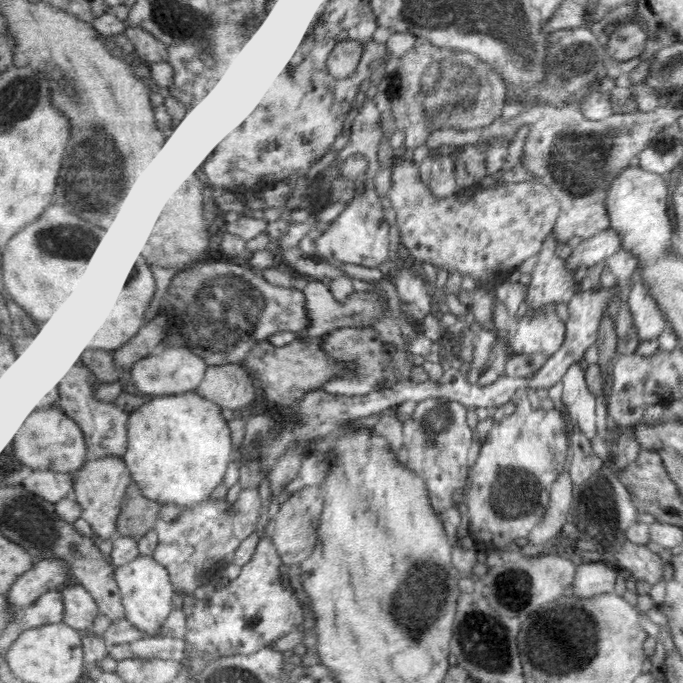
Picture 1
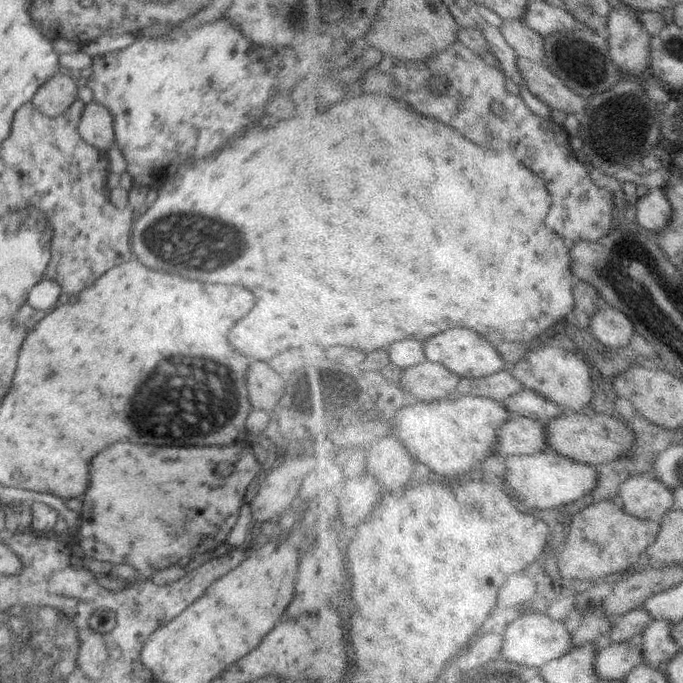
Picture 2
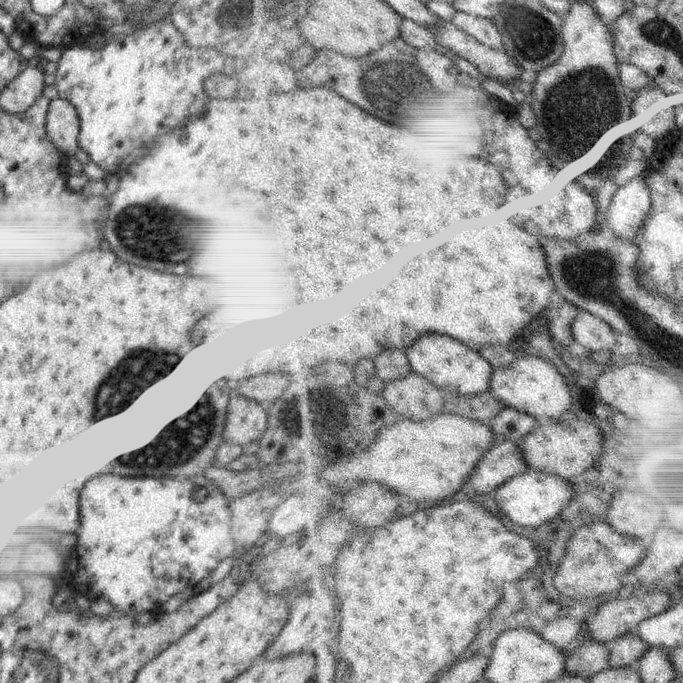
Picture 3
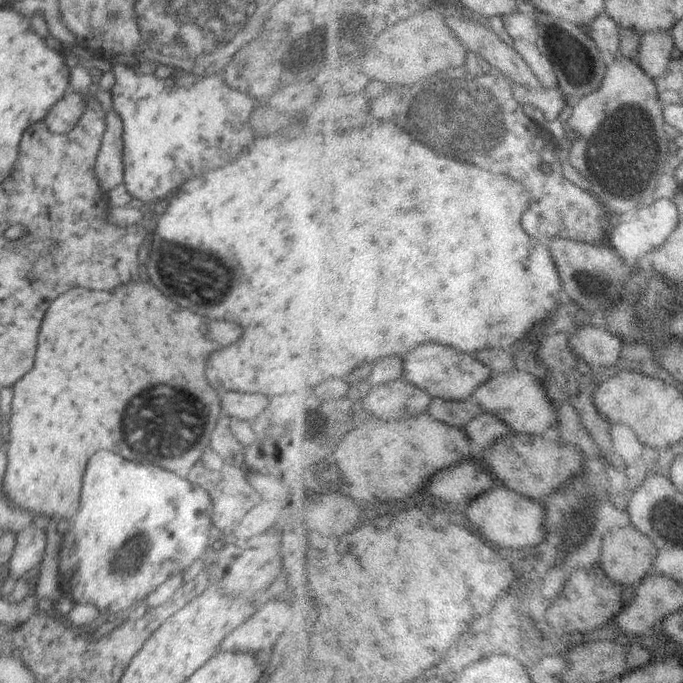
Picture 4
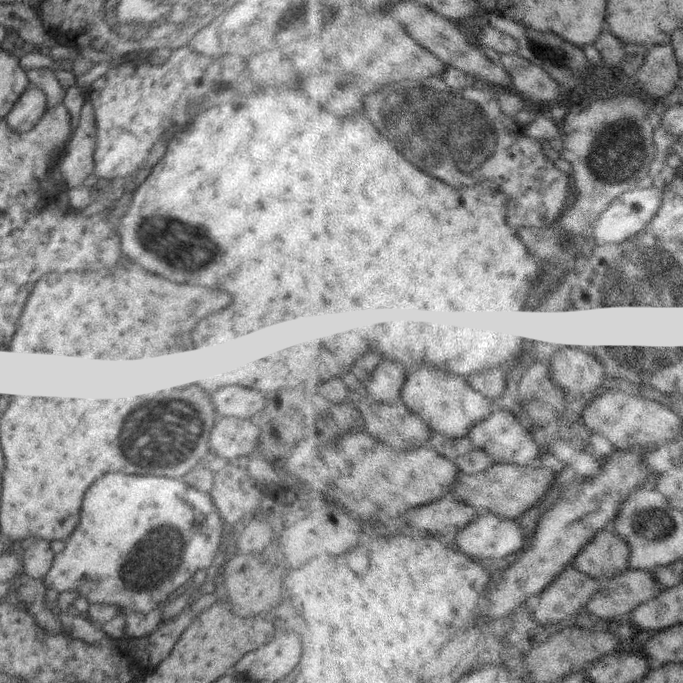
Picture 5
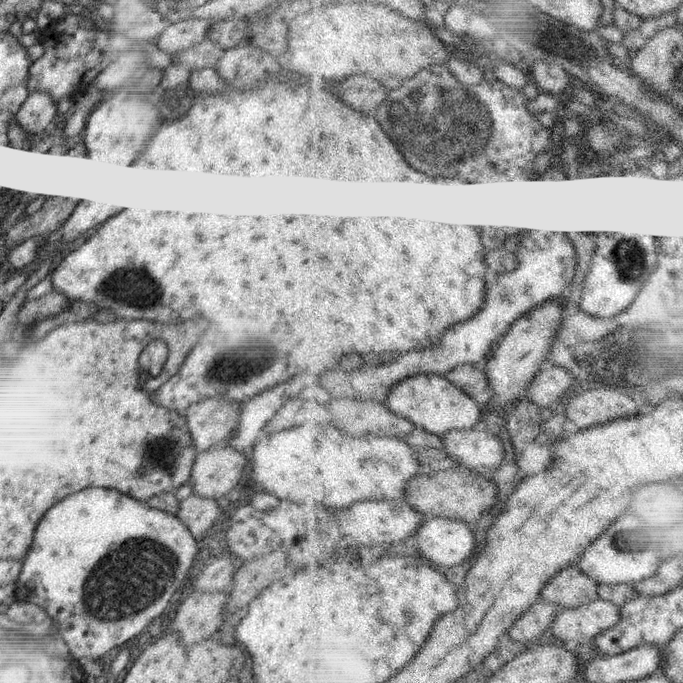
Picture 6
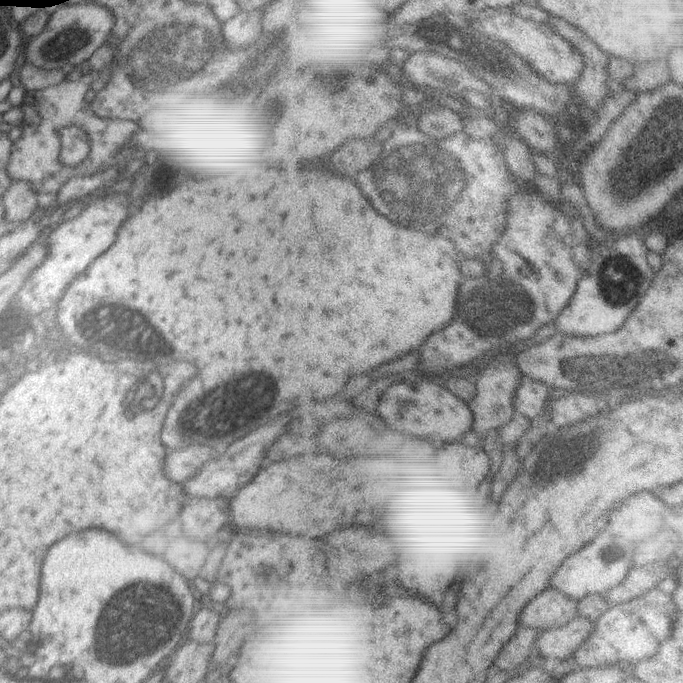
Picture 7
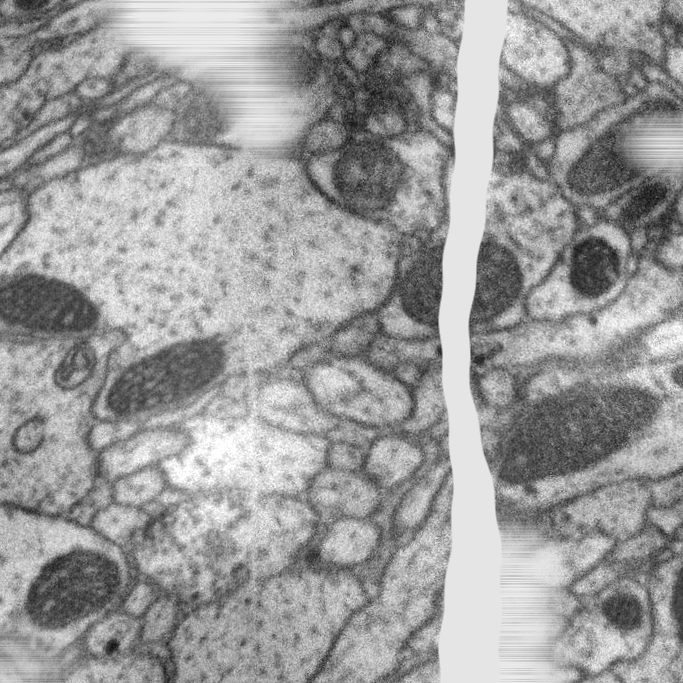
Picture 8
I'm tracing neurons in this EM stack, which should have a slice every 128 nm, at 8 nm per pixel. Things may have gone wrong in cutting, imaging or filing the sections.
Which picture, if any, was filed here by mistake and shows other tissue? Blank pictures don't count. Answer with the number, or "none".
1

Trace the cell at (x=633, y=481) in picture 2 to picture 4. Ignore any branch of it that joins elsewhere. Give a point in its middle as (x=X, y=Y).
(x=629, y=555)

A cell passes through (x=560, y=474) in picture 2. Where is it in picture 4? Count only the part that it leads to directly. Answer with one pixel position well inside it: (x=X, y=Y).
(x=508, y=519)

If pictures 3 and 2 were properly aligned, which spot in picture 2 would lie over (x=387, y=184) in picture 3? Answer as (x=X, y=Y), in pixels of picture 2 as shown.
(x=432, y=203)

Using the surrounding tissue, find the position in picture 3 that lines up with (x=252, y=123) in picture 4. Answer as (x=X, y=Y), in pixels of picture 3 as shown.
(x=192, y=79)

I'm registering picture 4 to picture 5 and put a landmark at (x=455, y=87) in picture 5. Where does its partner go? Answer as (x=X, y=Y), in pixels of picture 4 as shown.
(x=474, y=77)

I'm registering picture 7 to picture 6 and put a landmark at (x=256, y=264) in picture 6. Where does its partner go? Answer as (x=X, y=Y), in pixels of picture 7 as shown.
(x=244, y=307)

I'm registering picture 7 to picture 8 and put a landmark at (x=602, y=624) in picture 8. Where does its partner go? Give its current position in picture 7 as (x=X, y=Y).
(x=618, y=631)

